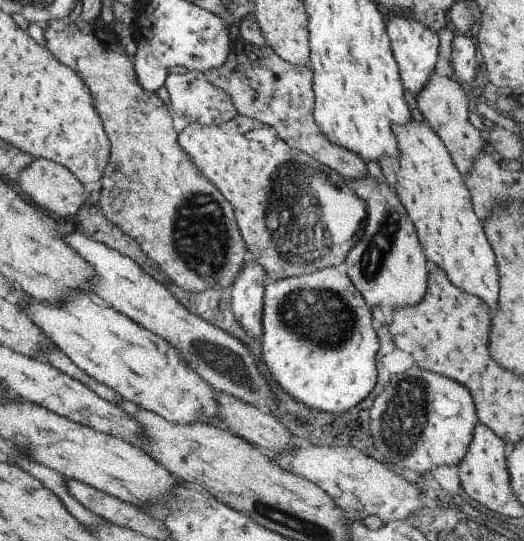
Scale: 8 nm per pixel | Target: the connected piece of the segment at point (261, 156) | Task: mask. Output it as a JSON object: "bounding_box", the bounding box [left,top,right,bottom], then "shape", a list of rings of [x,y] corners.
{"bounding_box":[176,114,366,281],"shape":[[[237,114],[227,122],[219,123],[218,125],[207,126],[199,124],[198,122],[189,123],[178,133],[178,135],[176,135],[176,139],[179,146],[189,155],[191,162],[232,206],[234,219],[236,220],[236,225],[241,238],[243,239],[244,246],[246,247],[246,250],[251,252],[251,258],[264,268],[268,281],[276,281],[287,277],[312,273],[313,271],[318,271],[325,267],[342,268],[347,251],[352,246],[355,246],[355,243],[359,240],[359,237],[363,232],[364,220],[366,218],[366,201],[360,199],[353,193],[347,180],[344,177],[341,177],[338,172],[335,173],[332,169],[328,169],[325,165],[318,163],[315,159],[308,157],[300,150],[291,148],[265,123],[242,117]]]}

